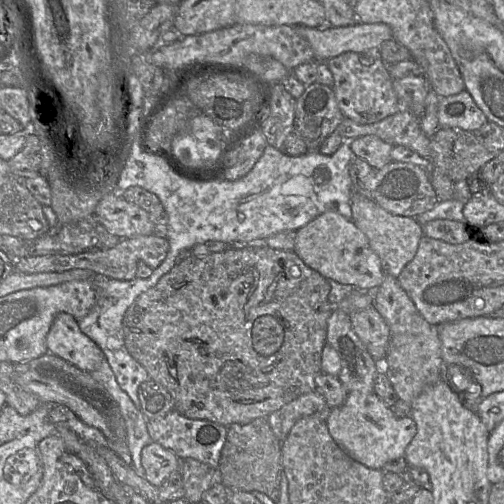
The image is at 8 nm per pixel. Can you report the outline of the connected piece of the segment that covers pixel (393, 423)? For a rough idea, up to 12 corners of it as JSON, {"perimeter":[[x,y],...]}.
{"perimeter":[[374,392],[347,393],[326,425],[371,469],[404,457],[416,434]]}

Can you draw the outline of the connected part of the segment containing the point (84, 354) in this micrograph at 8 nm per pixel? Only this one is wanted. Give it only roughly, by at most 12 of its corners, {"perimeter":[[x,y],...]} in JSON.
{"perimeter":[[66,312],[54,318],[50,353],[88,373],[106,358]]}

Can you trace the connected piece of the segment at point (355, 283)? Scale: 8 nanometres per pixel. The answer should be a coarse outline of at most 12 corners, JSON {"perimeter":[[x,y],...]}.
{"perimeter":[[327,211],[294,252],[324,278],[374,292],[381,260],[352,219]]}

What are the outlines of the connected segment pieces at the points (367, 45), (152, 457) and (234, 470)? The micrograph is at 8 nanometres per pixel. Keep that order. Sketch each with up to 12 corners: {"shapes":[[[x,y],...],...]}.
{"shapes":[[[357,21],[325,30],[296,27],[316,61],[376,52],[393,39],[384,23]],[[153,441],[141,451],[144,478],[159,487],[180,470],[174,453]],[[267,418],[226,427],[229,491],[277,502],[281,442]]]}

